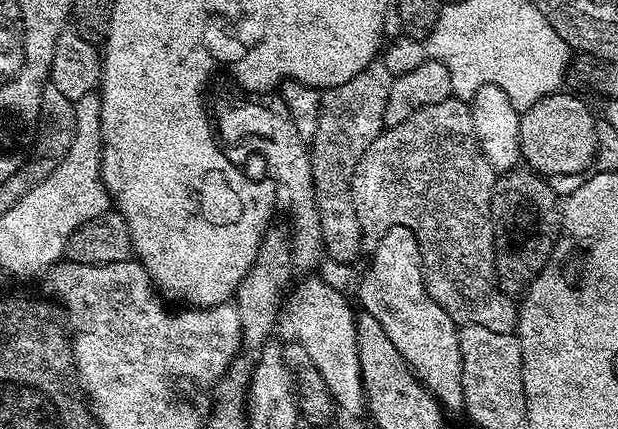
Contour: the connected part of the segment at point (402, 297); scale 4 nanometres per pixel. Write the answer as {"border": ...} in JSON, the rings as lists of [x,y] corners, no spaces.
{"border":[[[391,227],[374,247],[371,268],[364,275],[362,272],[357,283],[358,306],[381,321],[381,329],[385,329],[389,341],[397,345],[397,353],[401,353],[423,386],[448,412],[458,412],[463,406],[459,332],[455,320],[437,305],[437,301],[433,301],[433,297],[429,297],[423,284],[417,237],[408,227]]]}

